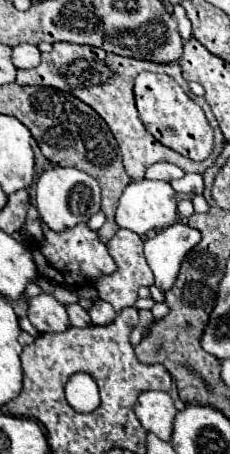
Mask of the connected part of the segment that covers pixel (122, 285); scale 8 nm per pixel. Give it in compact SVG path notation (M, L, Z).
M117 230L117 234L107 242L107 248L109 248L109 254L113 256L113 260L117 264L117 272L111 274L111 276L97 278L93 282L93 286L95 286L95 290L97 290L101 300L109 302L115 308L115 312L121 312L123 308L135 304L139 286L153 286L153 272L147 266L147 261L144 258L143 241L135 232L131 232L131 230Z

